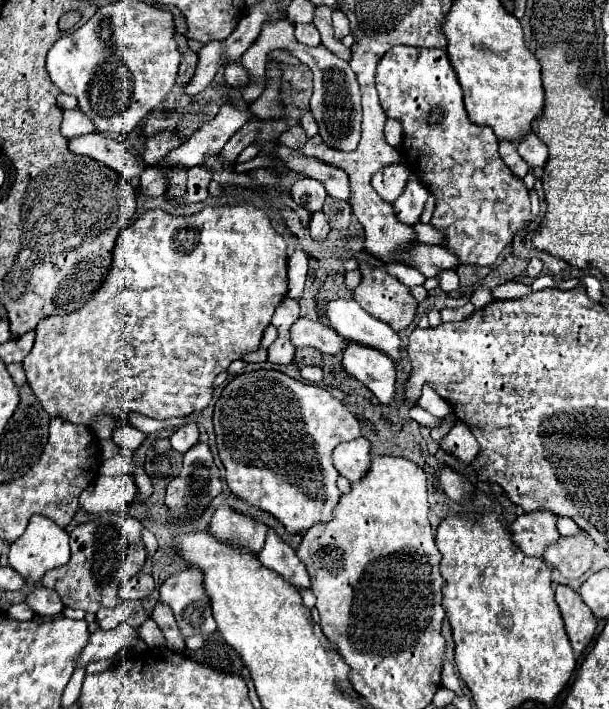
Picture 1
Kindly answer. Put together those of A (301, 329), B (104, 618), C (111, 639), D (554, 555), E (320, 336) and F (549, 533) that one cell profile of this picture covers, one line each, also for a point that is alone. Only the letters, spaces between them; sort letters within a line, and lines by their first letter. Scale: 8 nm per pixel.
A E
B
C
D
F

